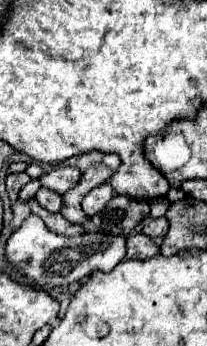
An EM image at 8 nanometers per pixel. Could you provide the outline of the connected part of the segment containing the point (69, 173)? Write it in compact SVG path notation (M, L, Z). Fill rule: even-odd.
M54 167L52 171L38 177L42 187L48 187L60 195L64 195L68 189L72 189L80 181L80 169L78 167Z

